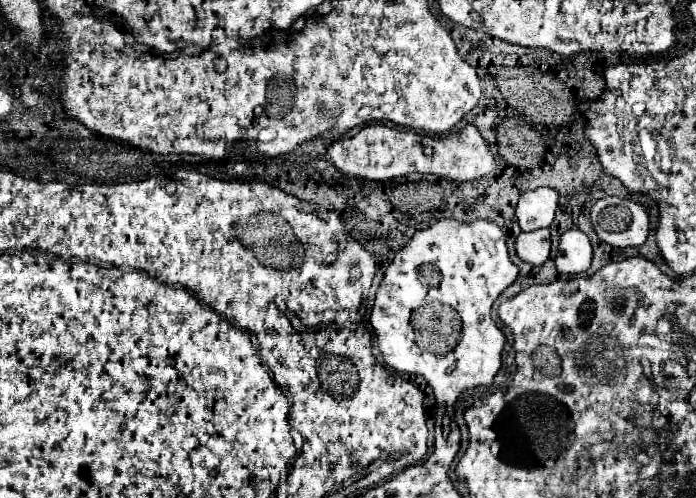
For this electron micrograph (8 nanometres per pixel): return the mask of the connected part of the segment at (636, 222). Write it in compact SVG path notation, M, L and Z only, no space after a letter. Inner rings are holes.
M602 198L590 208L592 228L598 238L614 248L642 246L648 236L648 212L628 198Z

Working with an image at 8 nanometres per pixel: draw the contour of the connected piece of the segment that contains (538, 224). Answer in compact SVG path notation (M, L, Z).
M536 188L520 194L516 206L516 218L522 232L548 228L554 220L558 204L558 192L552 188Z

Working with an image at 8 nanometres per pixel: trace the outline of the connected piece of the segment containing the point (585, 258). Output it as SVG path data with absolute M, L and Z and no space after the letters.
M566 230L558 242L556 254L556 268L560 274L580 274L590 268L592 262L592 246L584 232L580 230Z

